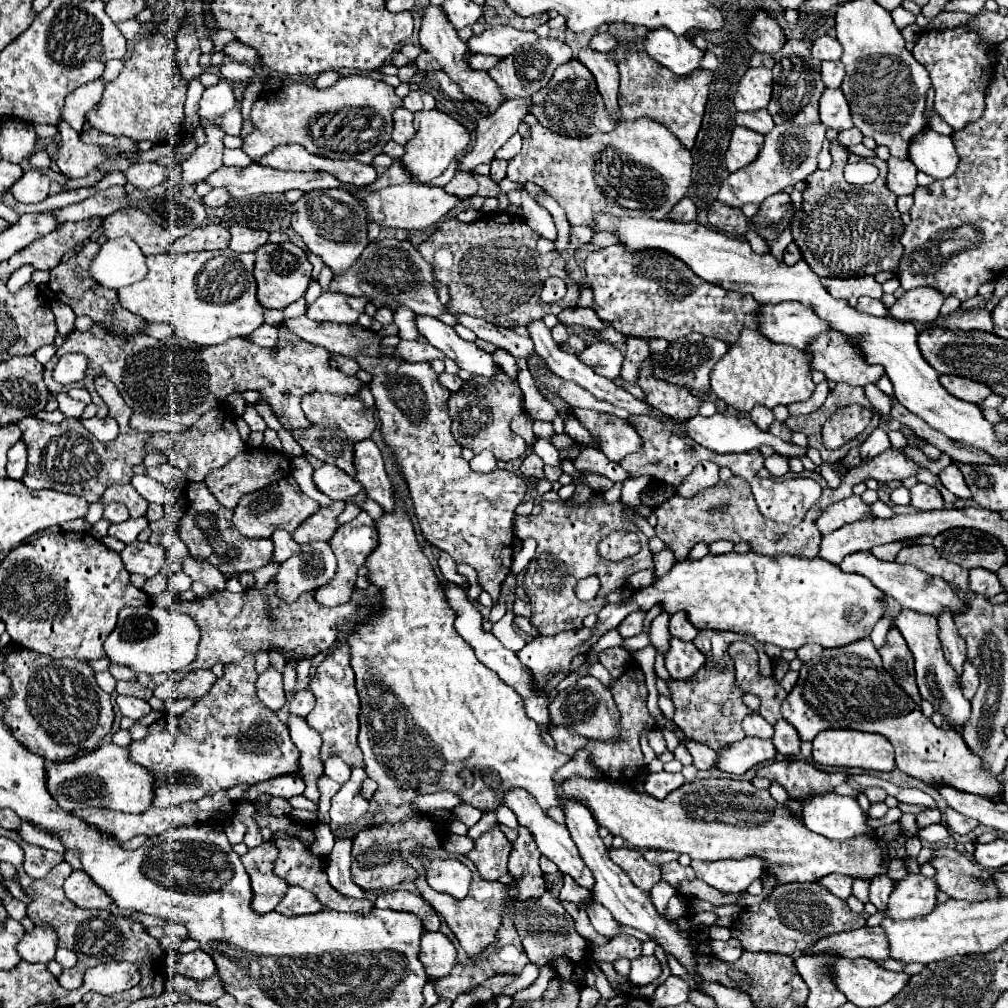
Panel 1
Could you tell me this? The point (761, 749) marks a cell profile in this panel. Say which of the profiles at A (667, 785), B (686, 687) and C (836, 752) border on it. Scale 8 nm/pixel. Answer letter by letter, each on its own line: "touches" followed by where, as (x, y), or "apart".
A: apart
B: touches (732, 742)
C: apart

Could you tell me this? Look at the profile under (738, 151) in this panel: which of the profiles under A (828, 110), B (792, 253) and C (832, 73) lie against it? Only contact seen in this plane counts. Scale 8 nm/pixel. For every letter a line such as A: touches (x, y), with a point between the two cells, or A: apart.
A: apart
B: apart
C: apart

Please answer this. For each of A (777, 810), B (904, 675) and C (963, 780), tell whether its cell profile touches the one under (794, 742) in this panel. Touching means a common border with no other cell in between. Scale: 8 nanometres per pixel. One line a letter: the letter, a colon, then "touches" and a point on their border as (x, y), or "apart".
A: apart
B: apart
C: touches (793, 727)

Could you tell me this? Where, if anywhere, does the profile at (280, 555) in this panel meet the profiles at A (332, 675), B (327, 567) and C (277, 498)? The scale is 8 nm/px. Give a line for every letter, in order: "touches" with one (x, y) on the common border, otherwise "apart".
A: apart
B: touches (292, 555)
C: touches (281, 528)

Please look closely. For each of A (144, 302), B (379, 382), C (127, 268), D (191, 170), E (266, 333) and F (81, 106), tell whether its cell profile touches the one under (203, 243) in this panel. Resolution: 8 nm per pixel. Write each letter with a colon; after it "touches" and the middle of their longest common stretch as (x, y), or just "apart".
A: touches (197, 251)
B: apart
C: apart
D: apart
E: apart
F: apart

